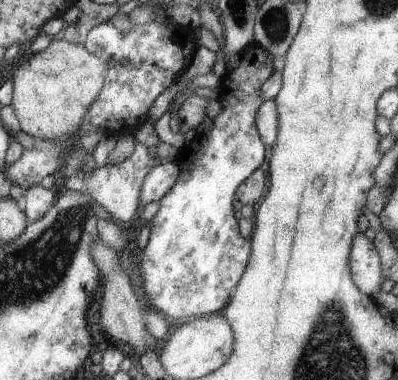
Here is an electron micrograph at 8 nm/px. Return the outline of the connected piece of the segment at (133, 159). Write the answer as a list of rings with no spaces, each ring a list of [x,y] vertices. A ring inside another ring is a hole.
[[[136,142],[135,151],[121,163],[116,165],[105,165],[95,169],[90,177],[83,177],[82,175],[72,176],[71,178],[60,179],[59,190],[71,190],[81,193],[89,193],[93,201],[97,202],[105,211],[109,212],[115,222],[120,225],[132,224],[134,221],[140,221],[139,210],[143,207],[139,193],[141,193],[141,183],[147,177],[147,173],[153,167],[162,163],[159,157],[151,155],[152,149],[143,143]]]

